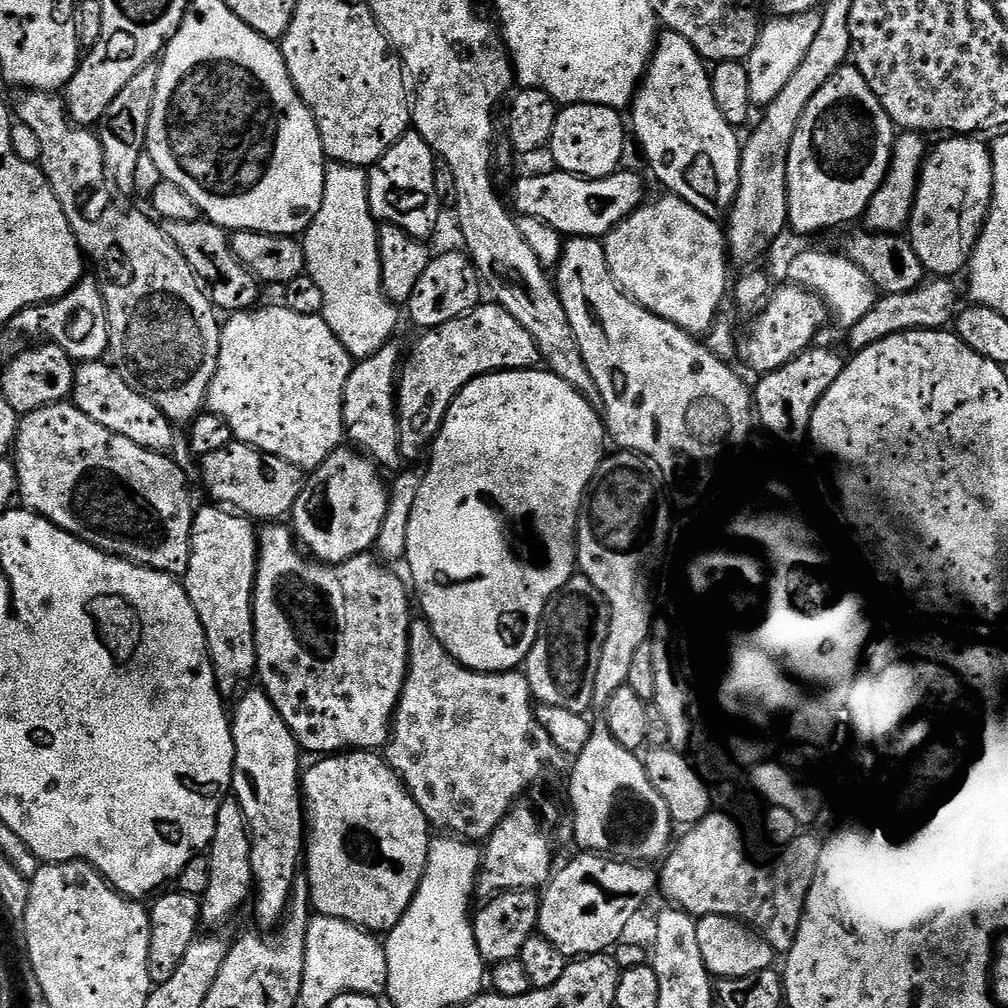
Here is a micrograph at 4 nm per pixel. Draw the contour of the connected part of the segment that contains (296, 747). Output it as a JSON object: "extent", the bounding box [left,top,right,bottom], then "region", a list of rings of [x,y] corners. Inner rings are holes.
{"extent":[230,686,302,925],"region":[[[253,686],[253,688],[250,689],[249,692],[246,693],[245,696],[241,698],[240,701],[237,702],[236,709],[234,710],[231,709],[230,727],[232,730],[232,741],[234,742],[234,766],[232,767],[232,783],[230,785],[230,792],[231,792],[231,795],[233,794],[236,795],[236,796],[233,796],[234,802],[238,805],[238,807],[240,807],[240,813],[241,815],[244,816],[244,827],[246,829],[246,835],[248,837],[248,871],[250,873],[250,884],[251,884],[251,887],[254,889],[254,900],[256,896],[256,920],[260,924],[272,924],[273,923],[272,925],[275,925],[277,921],[279,921],[281,917],[285,915],[286,909],[290,903],[290,897],[293,895],[293,892],[294,892],[294,887],[292,888],[292,879],[294,879],[296,876],[296,864],[298,868],[298,861],[301,859],[301,856],[302,856],[302,832],[301,832],[301,829],[300,829],[300,832],[298,829],[296,829],[296,816],[298,820],[298,815],[300,812],[300,800],[298,797],[298,791],[301,789],[301,786],[302,786],[302,763],[300,764],[300,756],[302,757],[302,749],[300,745],[296,743],[296,740],[293,739],[292,735],[290,734],[290,730],[285,726],[285,723],[282,722],[280,716],[277,714],[277,711],[274,710],[274,706],[269,702],[268,696],[265,695],[265,693],[259,687],[256,687],[256,686]]]}

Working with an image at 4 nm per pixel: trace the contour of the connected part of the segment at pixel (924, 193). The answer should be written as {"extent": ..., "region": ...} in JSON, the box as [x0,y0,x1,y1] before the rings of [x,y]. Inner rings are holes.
{"extent":[906,134,991,276],"region":[[[952,134],[941,144],[931,145],[920,169],[920,182],[916,186],[916,200],[912,203],[912,219],[906,225],[918,258],[929,273],[948,276],[952,270],[963,269],[971,261],[972,250],[980,237],[980,230],[991,203],[991,153],[987,143],[976,140],[972,134]]]}

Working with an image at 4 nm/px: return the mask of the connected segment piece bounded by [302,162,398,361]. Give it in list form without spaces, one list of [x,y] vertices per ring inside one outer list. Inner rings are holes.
[[[329,163],[324,170],[322,206],[302,236],[304,266],[310,276],[336,276],[336,280],[323,281],[322,315],[338,342],[357,361],[372,355],[396,328],[397,305],[384,295],[379,283],[375,279],[356,280],[356,276],[379,277],[379,237],[378,221],[368,201],[368,172],[354,164]]]

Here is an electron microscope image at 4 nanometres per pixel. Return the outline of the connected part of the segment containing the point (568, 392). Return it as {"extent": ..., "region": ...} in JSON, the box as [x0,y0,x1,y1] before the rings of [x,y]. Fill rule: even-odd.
{"extent":[406,367,606,672],"region":[[[539,367],[517,368],[515,370],[501,370],[499,372],[485,372],[476,377],[456,394],[452,405],[444,420],[440,423],[440,432],[430,445],[430,456],[426,464],[427,472],[442,472],[448,476],[448,488],[482,488],[480,500],[474,506],[428,506],[415,501],[410,514],[410,522],[406,530],[406,565],[412,580],[416,583],[416,592],[420,595],[420,608],[423,619],[428,621],[433,634],[440,639],[448,655],[461,664],[463,668],[470,668],[473,672],[510,672],[523,665],[528,651],[536,641],[536,625],[540,623],[540,616],[544,613],[544,605],[574,575],[576,563],[576,521],[581,511],[588,483],[596,473],[602,453],[605,451],[606,429],[601,413],[594,409],[593,401],[587,400],[570,382],[558,378],[554,373],[541,370]]]}

